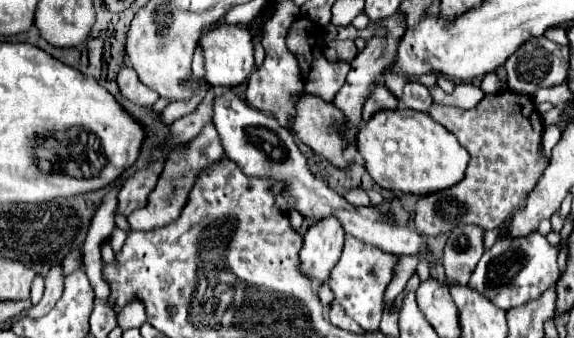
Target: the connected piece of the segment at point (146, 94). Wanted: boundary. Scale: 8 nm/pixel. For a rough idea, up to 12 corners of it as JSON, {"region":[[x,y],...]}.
{"region":[[133,67],[119,71],[117,83],[127,99],[153,105],[153,89],[141,85]]}

